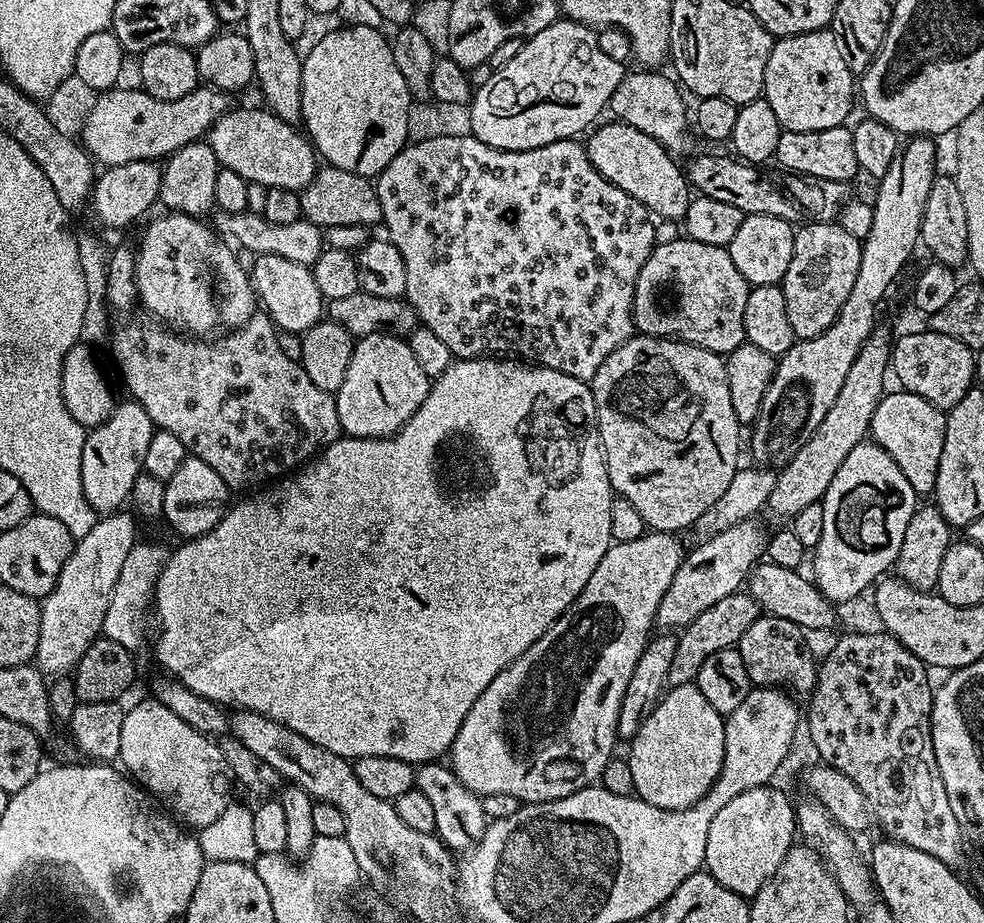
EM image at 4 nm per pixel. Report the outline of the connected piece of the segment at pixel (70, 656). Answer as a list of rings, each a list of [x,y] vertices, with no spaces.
[[[128,510],[101,515],[90,534],[75,541],[62,574],[50,594],[40,604],[40,637],[34,657],[35,667],[48,678],[64,678],[97,640],[103,630],[103,619],[109,609],[114,584],[121,573],[122,562],[138,542],[137,517]]]

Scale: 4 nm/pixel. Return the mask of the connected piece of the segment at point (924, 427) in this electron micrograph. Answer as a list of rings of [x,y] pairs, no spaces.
[[[903,390],[889,391],[878,402],[878,410],[874,410],[874,418],[870,429],[871,439],[894,462],[898,462],[898,470],[906,474],[906,482],[914,486],[917,497],[935,493],[938,478],[938,462],[942,458],[942,442],[946,442],[946,415],[935,408],[926,398],[918,398],[918,394],[910,394]]]

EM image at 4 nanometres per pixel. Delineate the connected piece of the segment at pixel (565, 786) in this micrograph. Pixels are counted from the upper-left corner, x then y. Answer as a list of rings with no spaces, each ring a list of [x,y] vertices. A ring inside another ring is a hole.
[[[648,530],[643,536],[634,538],[630,542],[613,542],[606,550],[606,554],[602,554],[602,562],[598,562],[594,574],[590,574],[590,582],[583,585],[582,594],[578,594],[574,603],[548,627],[546,634],[542,634],[538,642],[534,642],[534,646],[530,646],[530,650],[526,650],[514,663],[506,666],[506,670],[502,670],[498,678],[494,678],[494,682],[490,682],[490,686],[486,686],[486,690],[478,694],[478,702],[470,706],[470,714],[466,714],[458,734],[452,737],[450,767],[462,782],[462,786],[466,786],[479,797],[486,794],[514,794],[514,798],[518,798],[524,804],[545,804],[551,800],[566,798],[599,781],[606,762],[613,759],[615,752],[612,751],[615,750],[616,743],[618,743],[616,727],[618,726],[618,710],[622,710],[622,694],[626,694],[630,674],[634,674],[634,666],[638,658],[642,658],[642,650],[648,644],[658,606],[674,574],[678,574],[678,566],[684,561],[686,548],[680,545],[680,539],[679,535],[671,532]]]

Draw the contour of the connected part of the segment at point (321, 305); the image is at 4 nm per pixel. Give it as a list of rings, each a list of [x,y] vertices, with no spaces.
[[[262,254],[251,262],[252,291],[256,294],[259,307],[280,332],[303,334],[320,323],[326,312],[326,301],[318,290],[318,284],[314,282],[309,265],[278,258],[278,254]]]

